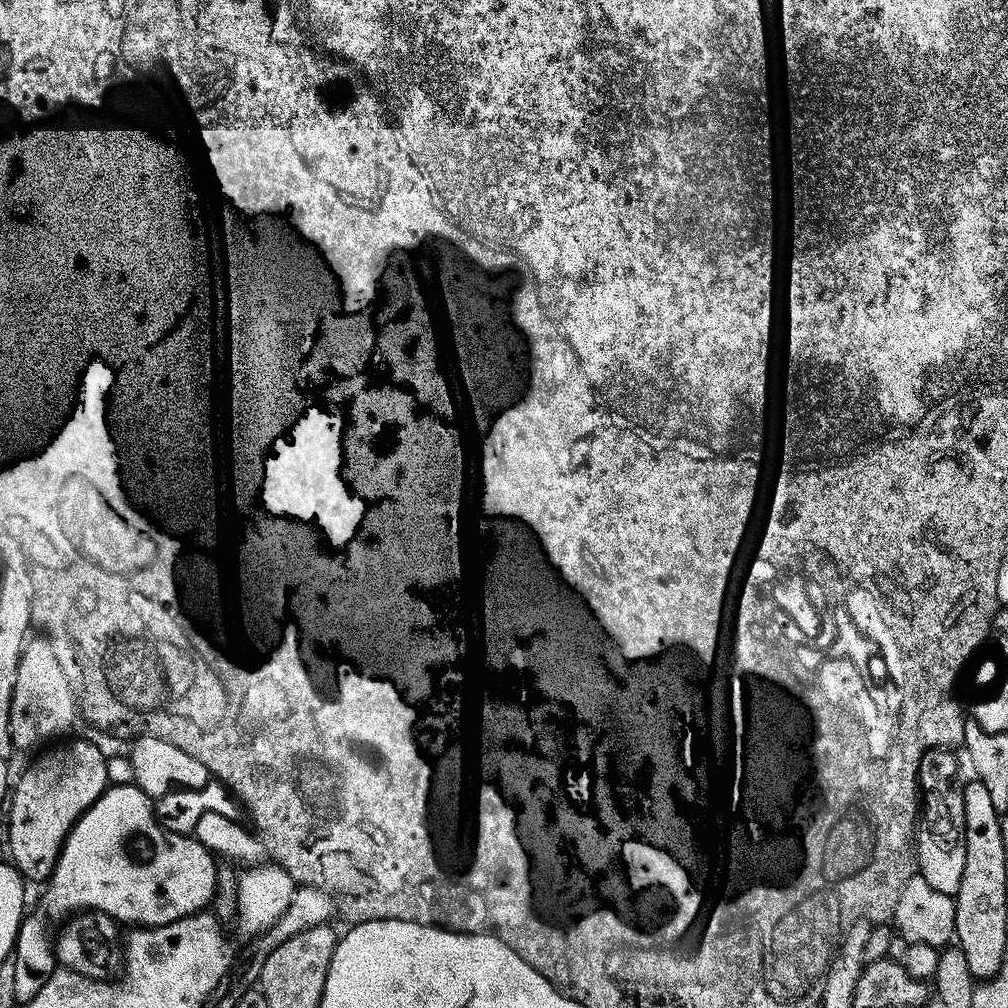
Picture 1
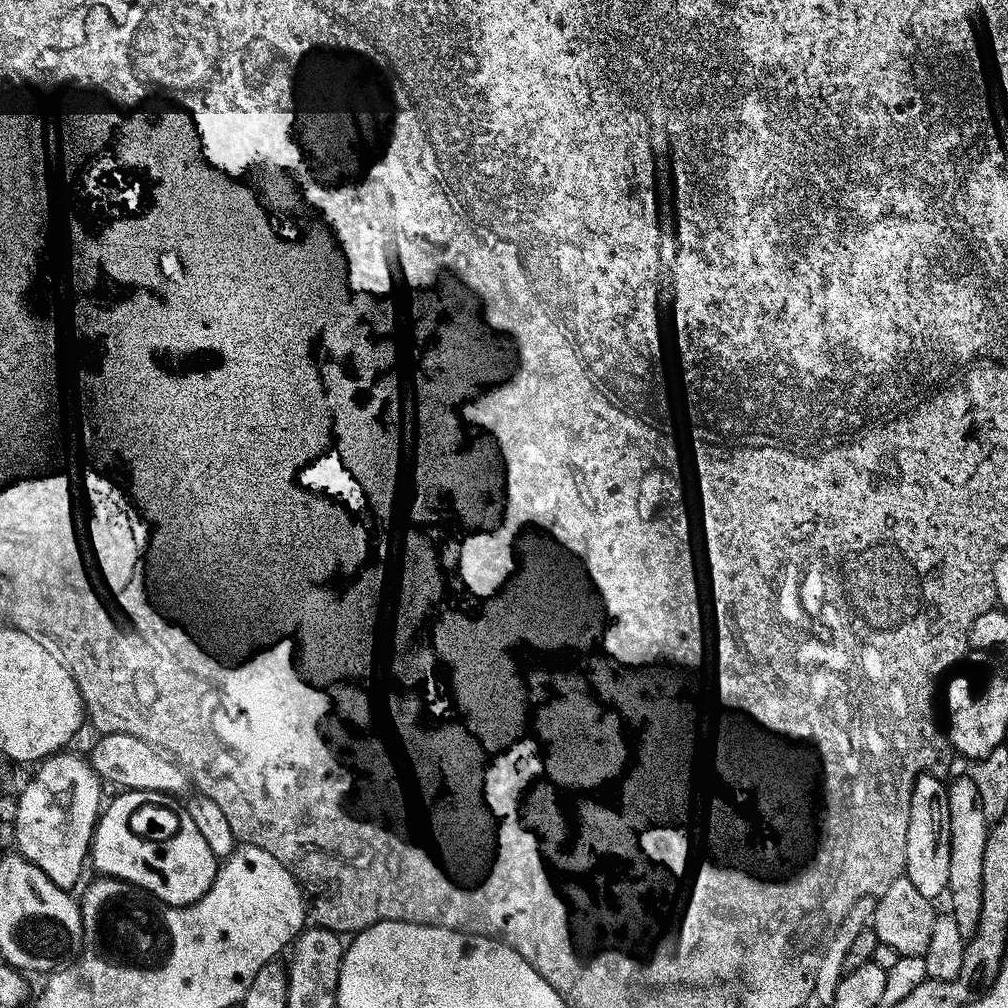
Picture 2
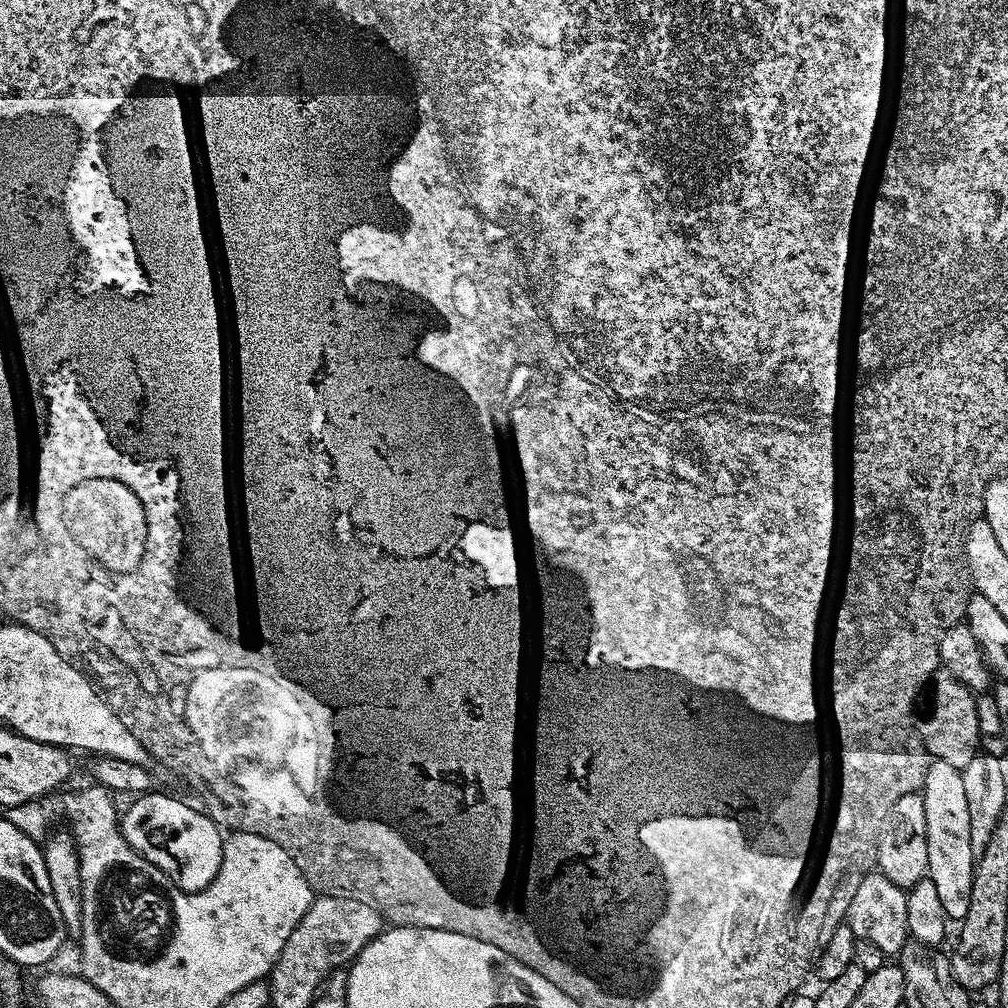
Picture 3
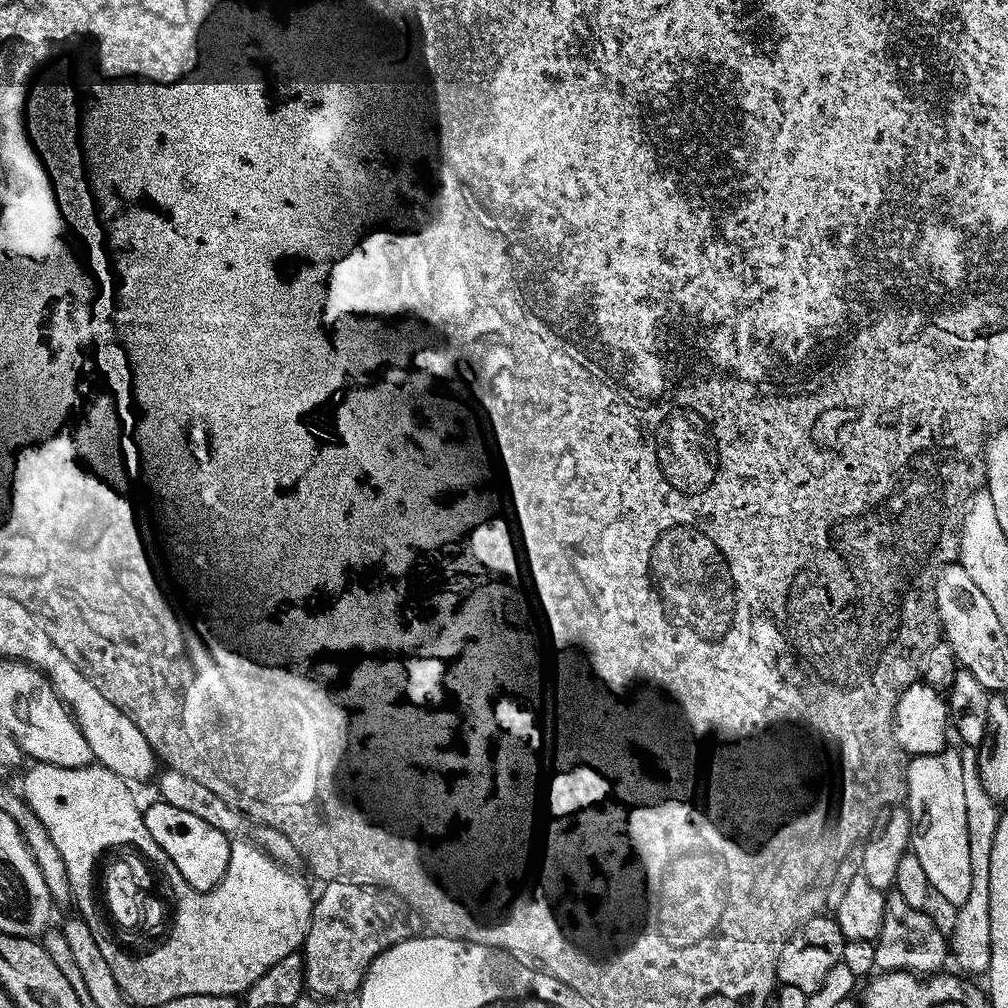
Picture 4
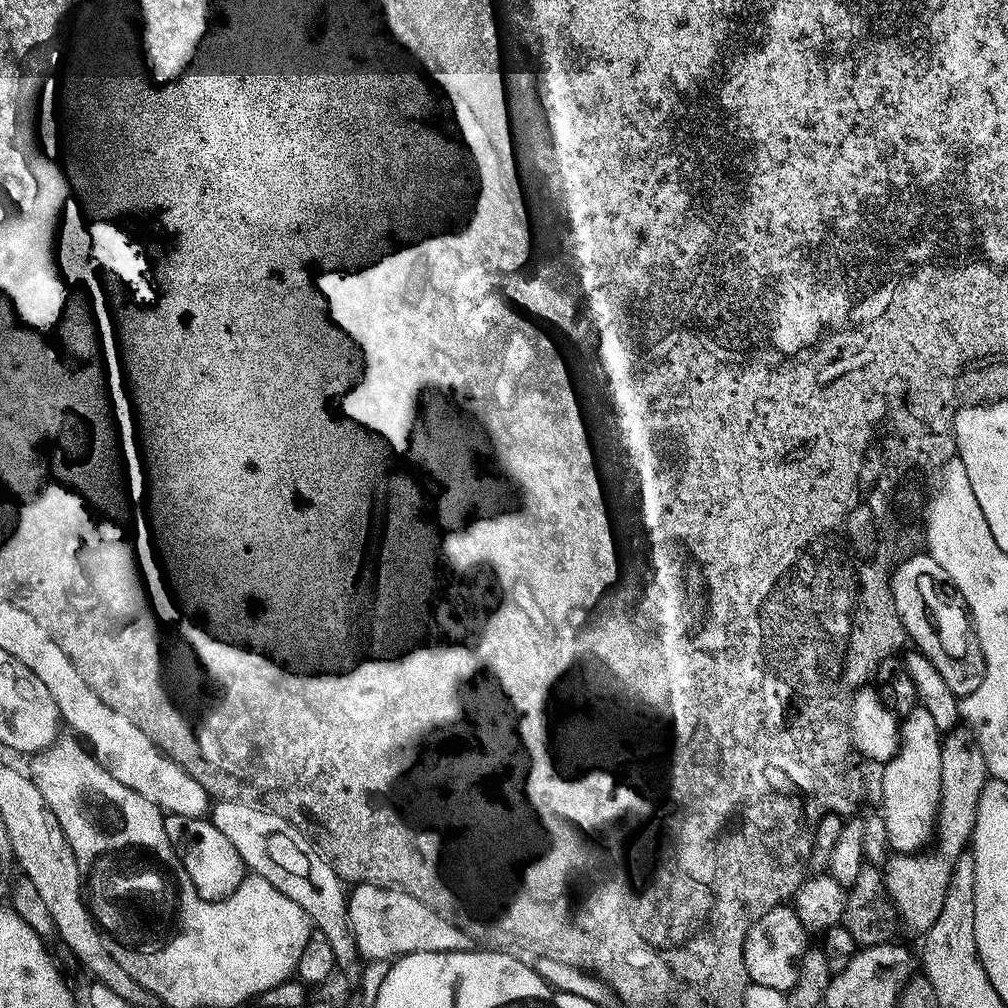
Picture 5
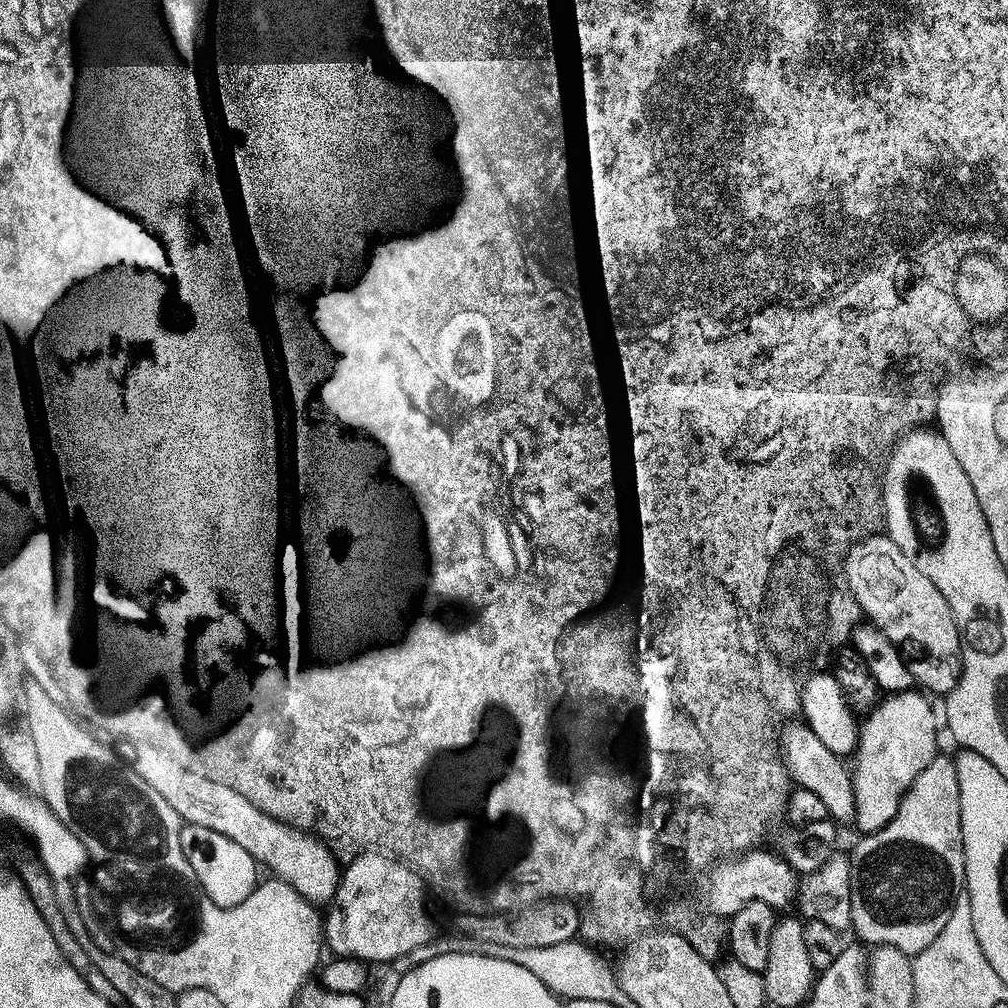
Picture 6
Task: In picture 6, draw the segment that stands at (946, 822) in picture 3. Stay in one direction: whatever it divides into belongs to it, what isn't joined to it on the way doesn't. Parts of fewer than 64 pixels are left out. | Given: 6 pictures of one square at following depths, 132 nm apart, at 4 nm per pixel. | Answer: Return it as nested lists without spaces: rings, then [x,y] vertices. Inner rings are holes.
[[[920,690],[885,695],[863,717],[859,725],[852,785],[856,795],[854,824],[855,827],[861,828],[861,833],[876,832],[892,821],[900,806],[900,800],[912,787],[914,778],[918,778],[918,774],[926,770],[932,757],[937,755],[938,712],[937,709],[936,712],[932,709],[932,704],[927,698],[929,699]]]

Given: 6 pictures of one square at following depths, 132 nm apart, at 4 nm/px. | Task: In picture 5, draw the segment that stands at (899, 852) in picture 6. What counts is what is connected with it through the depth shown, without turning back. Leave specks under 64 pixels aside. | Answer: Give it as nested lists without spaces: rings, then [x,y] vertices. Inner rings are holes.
[[[957,726],[943,737],[940,749],[942,750],[942,786],[940,787],[940,810],[936,817],[936,831],[934,845],[936,852],[921,850],[911,854],[896,854],[888,864],[888,869],[882,872],[882,887],[888,893],[888,899],[896,907],[896,915],[912,932],[926,934],[938,922],[938,914],[942,914],[942,902],[946,902],[946,890],[950,886],[952,867],[956,860],[969,847],[972,831],[976,825],[978,814],[978,798],[982,794],[984,785],[990,779],[988,763],[980,744],[976,740],[976,733],[967,726]]]

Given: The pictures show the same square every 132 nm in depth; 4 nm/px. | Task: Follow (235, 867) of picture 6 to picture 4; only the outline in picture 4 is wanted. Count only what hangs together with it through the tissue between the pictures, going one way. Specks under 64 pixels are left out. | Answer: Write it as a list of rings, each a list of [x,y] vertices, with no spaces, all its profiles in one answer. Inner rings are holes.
[[[157,799],[155,803],[149,808],[145,807],[142,812],[148,837],[156,843],[159,851],[175,859],[176,871],[180,872],[185,882],[195,888],[197,892],[208,892],[215,888],[230,872],[232,844],[228,833],[210,826],[210,822],[202,822],[202,818],[197,818],[194,814],[186,814],[186,810],[178,810],[174,806],[170,806],[165,800]]]

